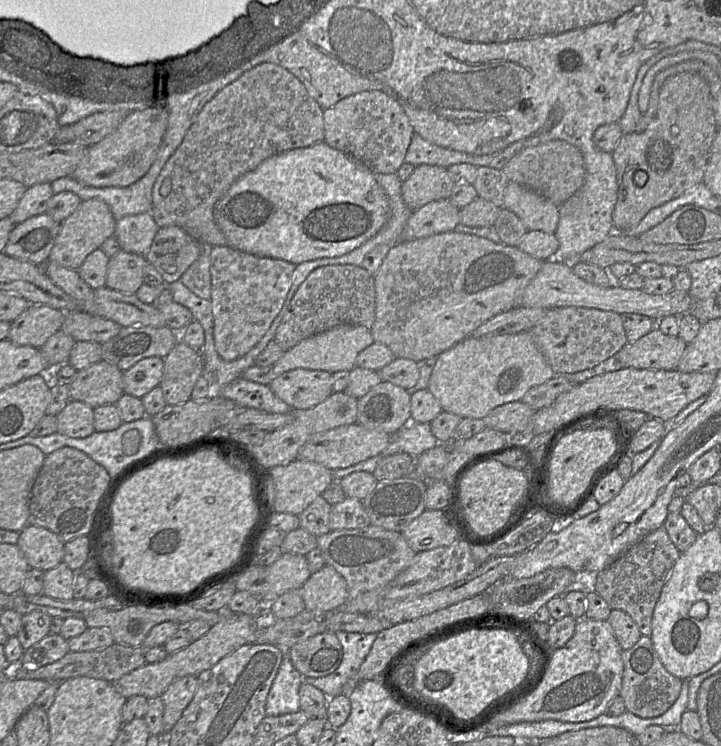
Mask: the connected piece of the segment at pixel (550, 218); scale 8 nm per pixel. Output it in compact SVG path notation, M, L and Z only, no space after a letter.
M508 182L503 207L515 213L528 231L555 234L559 207L542 195L514 182Z

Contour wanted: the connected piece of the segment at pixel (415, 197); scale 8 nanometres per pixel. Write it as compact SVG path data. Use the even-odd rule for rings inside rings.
M424 164L416 166L410 177L402 183L401 194L407 207L415 211L429 202L449 198L454 185L447 168Z

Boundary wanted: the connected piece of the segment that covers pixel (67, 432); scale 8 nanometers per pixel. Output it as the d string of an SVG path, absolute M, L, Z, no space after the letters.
M70 400L57 415L57 432L71 438L86 438L95 432L94 409L81 401Z

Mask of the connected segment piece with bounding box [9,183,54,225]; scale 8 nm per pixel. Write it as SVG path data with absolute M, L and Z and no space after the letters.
M50 183L35 184L26 189L15 210L9 216L16 225L26 219L46 213L49 200L53 196Z

